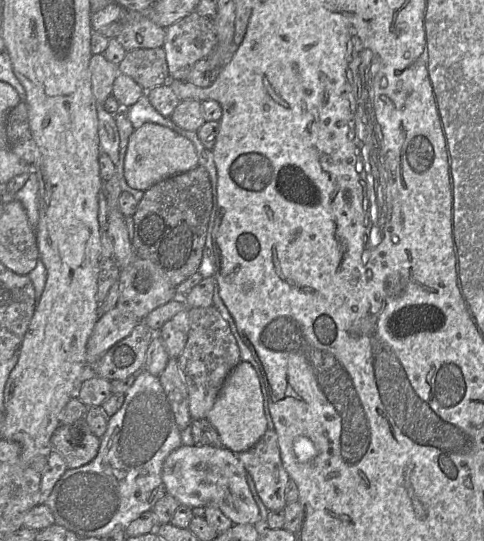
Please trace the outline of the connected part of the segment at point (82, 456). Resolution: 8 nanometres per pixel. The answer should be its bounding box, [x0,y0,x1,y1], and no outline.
[51,418,101,469]

